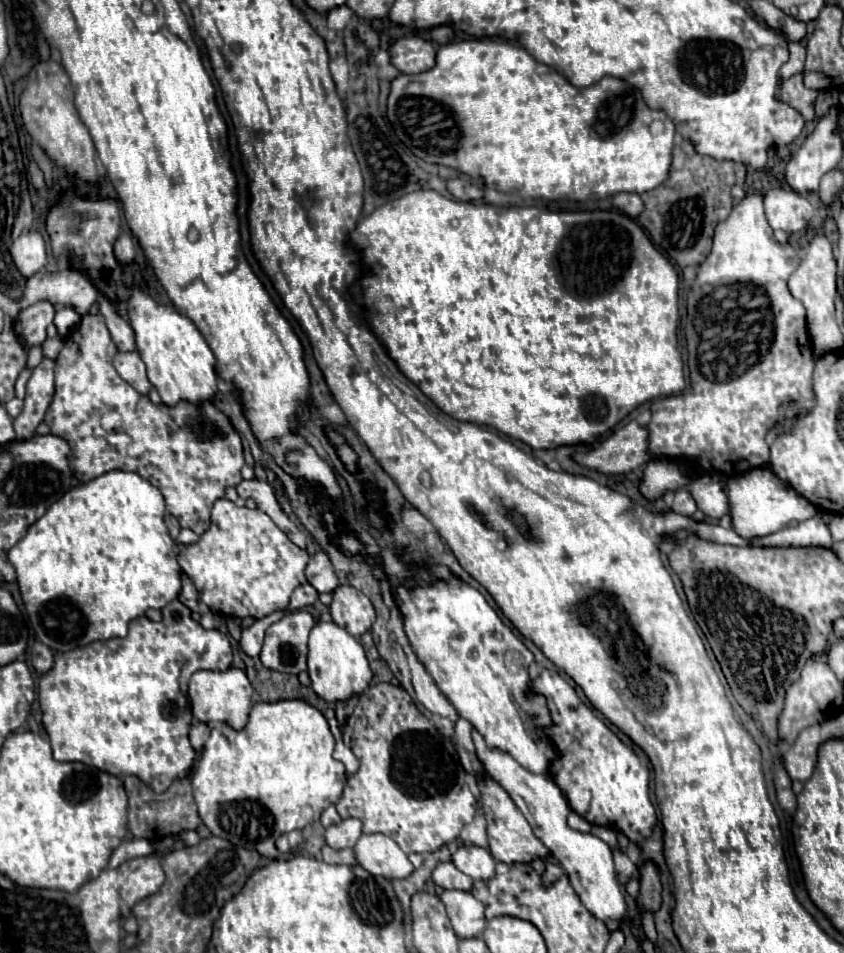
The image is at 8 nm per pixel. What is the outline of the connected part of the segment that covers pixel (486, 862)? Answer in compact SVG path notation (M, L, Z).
M460 846L452 854L452 862L460 872L468 874L474 880L488 880L488 878L494 876L496 860L492 858L492 854L486 848Z

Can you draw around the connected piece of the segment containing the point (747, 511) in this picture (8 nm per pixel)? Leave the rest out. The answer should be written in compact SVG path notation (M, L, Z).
M752 468L750 472L744 472L739 476L733 476L727 483L727 496L729 500L730 516L732 516L732 528L742 538L754 538L754 536L768 536L772 532L778 532L786 528L792 520L808 520L816 514L816 508L790 484L784 480L778 480L770 468Z

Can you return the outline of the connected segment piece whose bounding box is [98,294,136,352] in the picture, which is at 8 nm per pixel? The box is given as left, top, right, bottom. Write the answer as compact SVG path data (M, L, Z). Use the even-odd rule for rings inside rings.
M98 294L98 306L100 306L100 314L104 316L106 320L106 326L112 334L112 340L116 344L116 348L120 352L130 352L130 350L136 350L136 344L134 344L134 330L130 328L130 324L118 314L118 310L114 308L114 304L104 296L104 294Z

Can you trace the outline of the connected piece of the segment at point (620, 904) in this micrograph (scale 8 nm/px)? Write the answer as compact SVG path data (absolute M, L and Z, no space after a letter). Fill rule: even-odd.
M474 730L474 744L478 758L482 760L486 774L494 778L514 800L514 804L520 808L520 812L530 822L534 834L538 840L550 850L550 854L560 862L560 866L566 870L574 890L578 892L582 904L590 910L590 914L598 920L602 920L608 928L608 932L614 932L620 928L622 918L626 916L626 900L622 896L620 884L616 882L612 852L606 842L592 834L582 834L578 830L572 830L566 824L568 816L568 800L562 794L562 790L556 786L552 776L548 774L532 774L524 770L510 754L500 750L490 750L484 742L484 738Z

